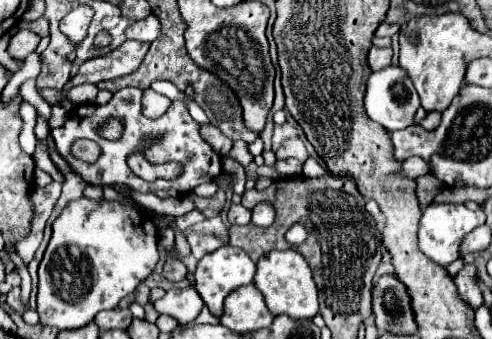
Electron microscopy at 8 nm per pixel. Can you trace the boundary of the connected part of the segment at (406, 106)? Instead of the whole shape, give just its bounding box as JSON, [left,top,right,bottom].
[364,65,420,131]

